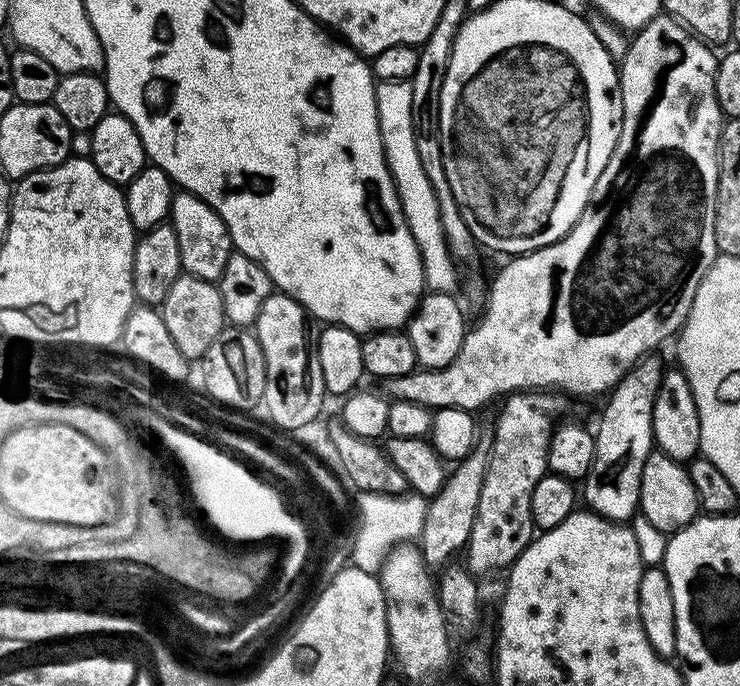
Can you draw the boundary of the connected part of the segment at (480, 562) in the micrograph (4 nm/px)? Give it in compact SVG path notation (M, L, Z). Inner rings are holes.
M517 392L511 393L503 402L504 411L500 417L495 417L496 438L489 454L488 468L485 470L484 485L478 498L477 516L470 530L466 553L466 567L473 576L483 578L491 572L507 570L519 558L522 550L534 538L530 498L534 494L534 486L538 486L540 479L548 472L548 447L552 441L552 433L556 429L556 418L565 410L565 397L552 392Z

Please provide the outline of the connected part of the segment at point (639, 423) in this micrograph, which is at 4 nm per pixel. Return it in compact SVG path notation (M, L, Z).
M656 354L640 359L627 371L625 377L612 388L608 402L600 416L600 425L594 428L596 449L594 462L582 481L582 500L591 511L608 520L631 521L640 506L642 474L646 470L646 458L654 451L653 406L658 387L666 368Z

